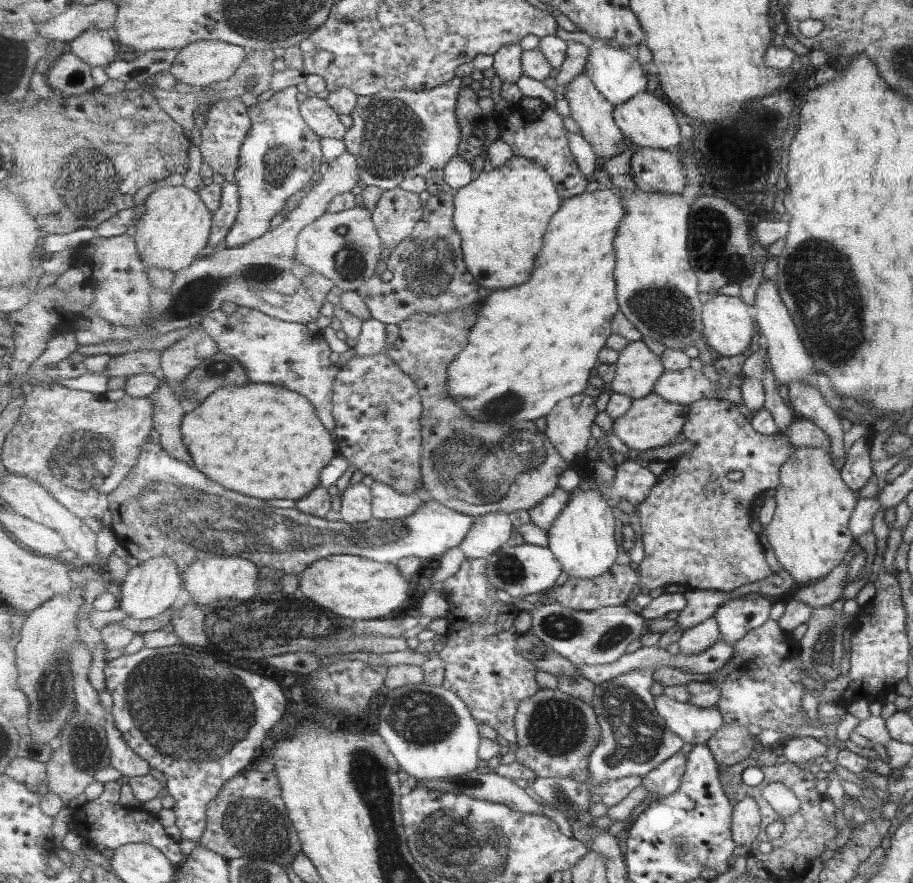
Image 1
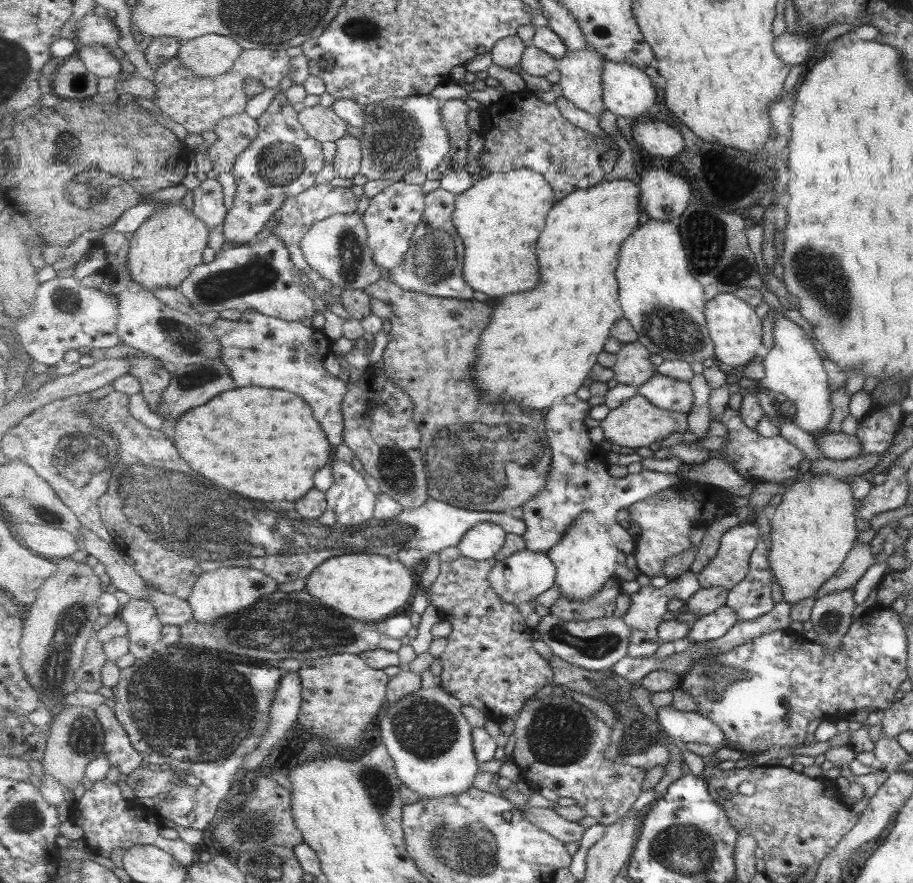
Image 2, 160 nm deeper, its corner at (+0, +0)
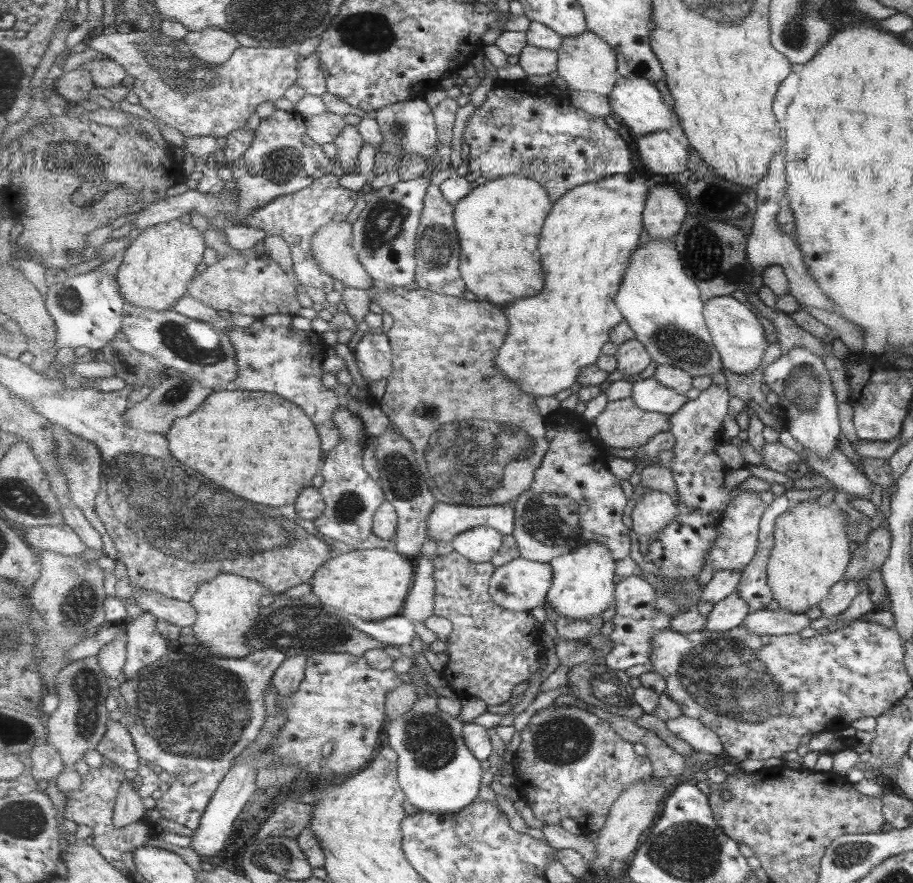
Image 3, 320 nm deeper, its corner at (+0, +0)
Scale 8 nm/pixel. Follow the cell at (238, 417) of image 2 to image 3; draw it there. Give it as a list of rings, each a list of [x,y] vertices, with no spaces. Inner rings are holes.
[[[227,389],[215,391],[193,414],[177,419],[166,436],[173,456],[177,456],[177,460],[181,460],[183,464],[203,472],[205,476],[209,476],[209,480],[257,504],[265,504],[273,508],[293,504],[297,516],[314,522],[326,509],[326,502],[320,489],[312,487],[313,478],[319,474],[319,468],[324,462],[325,452],[321,448],[321,440],[315,424],[307,416],[308,413],[299,406],[271,392],[243,392],[243,390],[235,392]]]

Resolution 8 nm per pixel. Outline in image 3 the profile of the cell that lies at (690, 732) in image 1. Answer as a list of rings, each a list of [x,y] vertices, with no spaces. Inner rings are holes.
[[[681,715],[679,718],[668,720],[666,724],[671,732],[691,744],[695,751],[712,755],[723,754],[724,744],[720,736],[700,720]]]

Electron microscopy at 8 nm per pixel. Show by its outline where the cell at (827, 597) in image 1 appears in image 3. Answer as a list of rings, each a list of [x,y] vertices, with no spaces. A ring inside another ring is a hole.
[[[878,527],[867,535],[867,541],[857,546],[853,552],[853,560],[845,572],[845,580],[863,581],[868,572],[880,568],[888,559],[892,536],[888,529]]]

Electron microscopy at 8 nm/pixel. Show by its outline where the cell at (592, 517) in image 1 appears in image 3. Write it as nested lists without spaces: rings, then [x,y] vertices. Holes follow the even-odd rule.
[[[591,541],[577,550],[554,559],[550,564],[554,571],[554,580],[548,601],[553,611],[561,617],[585,620],[599,617],[609,610],[616,601],[615,564],[616,558],[606,545]]]

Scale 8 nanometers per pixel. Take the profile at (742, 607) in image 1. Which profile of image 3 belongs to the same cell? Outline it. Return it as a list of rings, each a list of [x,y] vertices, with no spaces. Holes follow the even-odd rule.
[[[783,493],[774,498],[760,523],[757,555],[742,572],[743,577],[737,588],[737,594],[749,604],[752,611],[763,610],[769,602],[773,602],[773,589],[768,584],[768,565],[775,547],[777,521],[790,506],[791,502],[787,501]]]

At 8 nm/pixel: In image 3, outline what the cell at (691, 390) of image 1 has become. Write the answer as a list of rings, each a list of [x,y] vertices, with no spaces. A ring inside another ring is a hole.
[[[654,376],[633,382],[632,397],[647,412],[675,414],[687,404],[687,396],[660,383]]]

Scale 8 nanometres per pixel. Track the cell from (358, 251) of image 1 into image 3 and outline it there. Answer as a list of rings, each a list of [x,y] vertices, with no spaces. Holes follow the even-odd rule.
[[[330,222],[324,226],[313,239],[314,255],[321,268],[333,278],[343,283],[346,288],[369,290],[378,283],[359,262],[356,250],[352,245],[353,224],[349,222]]]

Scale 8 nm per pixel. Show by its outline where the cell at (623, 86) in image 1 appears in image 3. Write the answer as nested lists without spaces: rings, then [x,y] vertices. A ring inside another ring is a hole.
[[[620,77],[617,87],[608,96],[612,112],[619,116],[623,124],[637,137],[647,136],[655,132],[671,130],[675,126],[673,112],[667,102],[663,100],[659,88],[646,79],[627,79]]]

